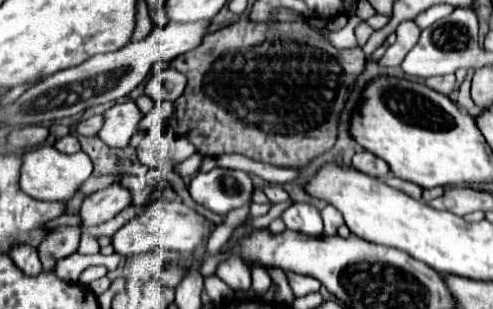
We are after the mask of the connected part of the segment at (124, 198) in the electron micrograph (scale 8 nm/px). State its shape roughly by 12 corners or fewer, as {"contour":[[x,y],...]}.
{"contour":[[121,185],[87,195],[77,211],[81,227],[95,227],[131,205]]}

